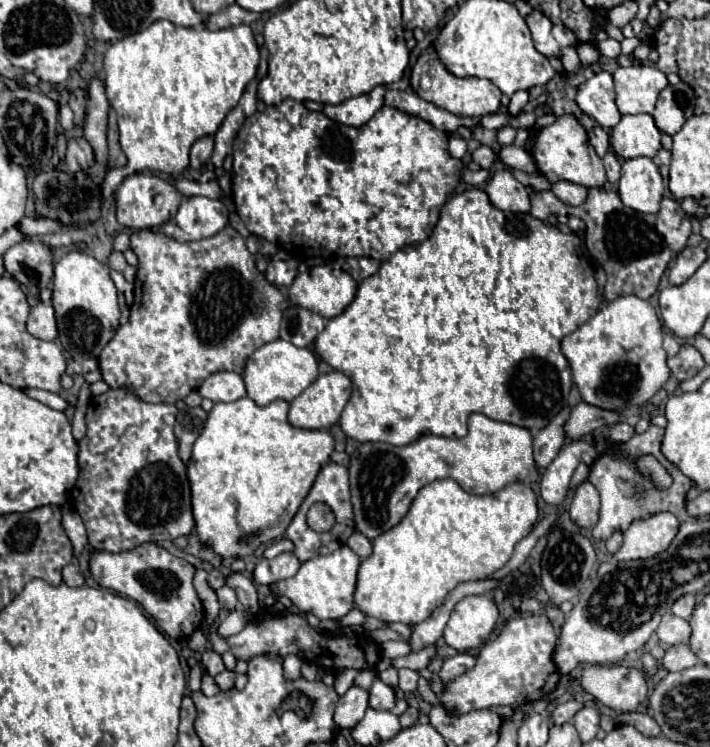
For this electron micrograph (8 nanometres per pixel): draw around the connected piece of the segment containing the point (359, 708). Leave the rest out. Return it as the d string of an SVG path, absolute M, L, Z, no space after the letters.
M350 687L338 701L334 721L340 729L352 729L362 717L368 707L368 691L362 687Z

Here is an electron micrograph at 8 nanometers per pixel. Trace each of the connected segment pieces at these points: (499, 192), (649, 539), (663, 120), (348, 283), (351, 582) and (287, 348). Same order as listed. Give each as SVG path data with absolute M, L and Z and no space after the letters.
M508 169L496 171L488 179L486 193L490 197L490 203L500 211L512 211L512 213L530 211L530 195L526 187L520 181L516 181Z
M660 511L646 519L636 519L624 531L624 543L616 551L616 561L632 561L632 559L650 559L662 553L678 531L680 521L668 513Z
M668 85L660 93L652 117L656 121L656 127L662 133L668 133L668 135L678 133L682 129L686 117L692 115L692 103L682 93L686 93L686 91L682 91L680 87L674 87L674 85Z
M318 265L296 275L294 283L288 287L288 297L294 305L332 319L352 303L356 289L358 283L348 273Z
M342 545L330 555L320 555L302 563L300 571L294 577L272 585L272 595L286 595L300 611L314 613L318 619L340 619L356 607L352 603L352 595L356 591L358 567L360 557L350 547Z
M276 339L272 343L262 345L250 355L242 377L246 383L248 397L258 405L268 405L276 399L292 401L318 377L318 361L310 349L300 349L284 339Z

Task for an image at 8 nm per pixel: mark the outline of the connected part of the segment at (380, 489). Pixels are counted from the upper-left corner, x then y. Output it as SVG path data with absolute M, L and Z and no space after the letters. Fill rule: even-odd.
M482 413L472 415L468 435L462 439L422 435L416 443L404 447L362 443L352 455L348 471L356 529L368 539L376 539L398 525L418 491L436 479L454 479L468 493L490 495L514 481L534 483L540 475L532 455L530 431L512 423L492 421Z

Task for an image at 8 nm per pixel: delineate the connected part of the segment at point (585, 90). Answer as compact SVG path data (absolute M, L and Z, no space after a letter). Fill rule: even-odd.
M600 71L578 87L576 93L578 107L592 119L596 119L604 129L612 129L620 121L620 111L614 103L614 85L608 71Z

